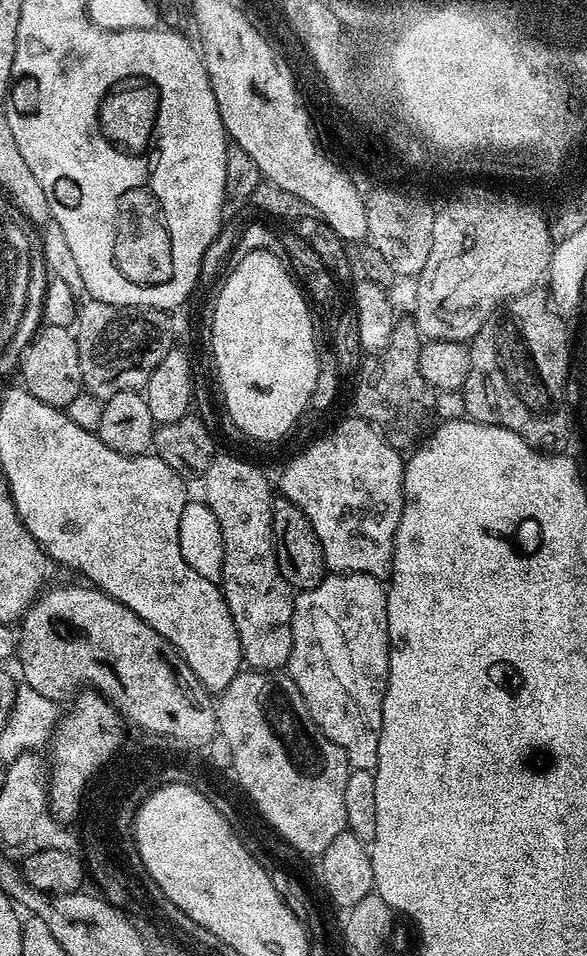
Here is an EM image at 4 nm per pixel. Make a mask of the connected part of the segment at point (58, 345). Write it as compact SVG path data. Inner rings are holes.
M44 324L36 337L26 346L20 356L18 375L20 374L22 387L38 402L46 402L50 406L64 410L84 387L82 382L82 366L78 366L78 342L72 328L50 326Z

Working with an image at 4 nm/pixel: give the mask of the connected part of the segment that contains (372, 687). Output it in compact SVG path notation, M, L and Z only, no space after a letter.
M342 572L325 575L318 586L297 591L292 602L292 649L286 672L292 677L294 686L298 686L302 702L306 702L306 710L310 710L310 718L314 718L318 730L322 730L322 734L326 734L326 738L330 738L330 742L334 742L346 754L349 769L375 769L378 762L378 738L382 730L382 702L388 685L388 593L385 585L370 574Z

